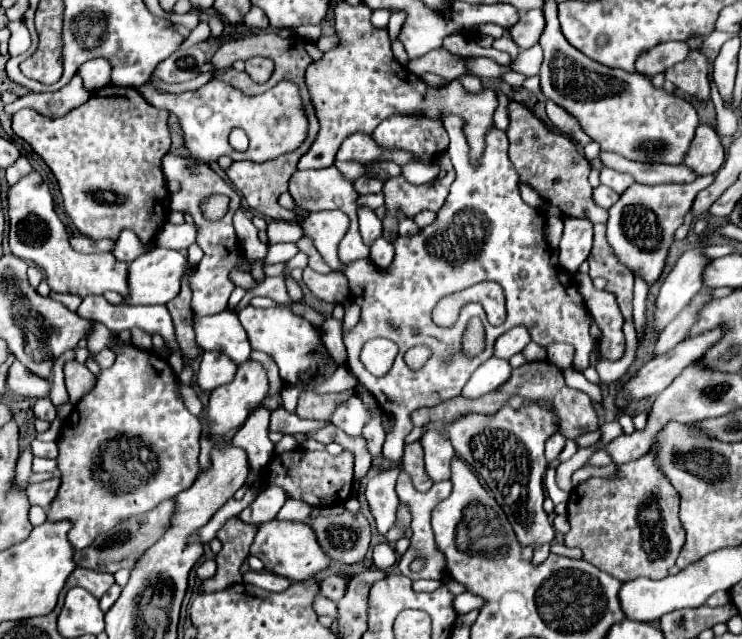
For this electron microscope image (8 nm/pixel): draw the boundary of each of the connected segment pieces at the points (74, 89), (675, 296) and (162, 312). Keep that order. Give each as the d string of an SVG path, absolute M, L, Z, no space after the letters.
M75 75L71 79L69 85L65 85L65 89L59 89L57 93L29 93L23 97L19 97L19 105L7 105L7 113L13 115L19 109L30 107L41 115L48 117L61 117L65 115L69 109L85 103L89 99L89 93L83 91L83 83L81 79Z
M693 249L681 255L681 259L669 271L659 289L651 325L653 333L661 333L679 315L679 311L699 293L699 289L703 287L701 271L705 269L707 261L711 259L703 257L701 249Z
M89 295L79 305L77 315L83 319L95 319L113 333L131 327L139 327L147 333L157 331L173 347L173 351L177 349L177 345L173 343L173 321L165 305L151 305L151 307L111 305L101 295Z

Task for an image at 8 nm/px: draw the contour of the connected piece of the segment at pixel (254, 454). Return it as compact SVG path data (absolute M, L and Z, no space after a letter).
M257 407L243 427L231 437L231 443L237 447L243 447L249 455L251 469L255 473L261 473L265 469L265 463L273 457L273 443L267 437L269 427L269 415L271 411L267 407Z

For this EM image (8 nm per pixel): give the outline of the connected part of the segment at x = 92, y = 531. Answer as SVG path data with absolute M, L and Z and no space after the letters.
M121 347L121 349L115 349L117 353L117 359L113 363L113 367L101 371L97 375L97 385L93 387L93 391L89 395L85 395L77 407L73 409L73 413L65 419L63 423L63 429L61 429L61 435L57 439L57 445L59 445L59 457L57 457L57 467L61 471L61 487L57 491L57 497L53 499L49 511L47 511L47 521L69 521L73 527L69 531L69 541L75 549L85 549L89 547L89 543L93 543L93 539L105 531L109 531L111 527L115 527L121 519L125 517L131 517L131 515L137 515L137 513L147 513L151 509L155 509L161 501L165 499L171 499L175 497L177 493L181 493L183 489L189 489L189 485L193 485L193 481L197 479L197 473L199 473L199 463L197 463L197 457L199 457L199 439L201 439L201 431L203 431L203 425L201 421L191 415L183 401L179 399L177 391L175 391L175 375L169 367L167 361L163 361L159 355L155 355L153 351L141 351L141 349L135 349L135 347Z

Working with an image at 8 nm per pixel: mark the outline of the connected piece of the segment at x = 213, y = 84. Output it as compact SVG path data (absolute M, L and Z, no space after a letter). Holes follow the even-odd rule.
M211 79L201 89L187 91L181 95L157 93L149 85L145 85L141 87L141 95L153 107L169 109L177 115L183 131L185 149L189 151L189 157L195 161L213 163L221 155L229 155L233 161L251 159L255 163L263 163L299 147L307 133L307 119L295 83L277 83L273 89L257 97L247 97L241 91L229 87L229 83L223 83L221 79ZM235 127L241 127L249 135L249 149L243 153L237 153L227 141L229 133Z

